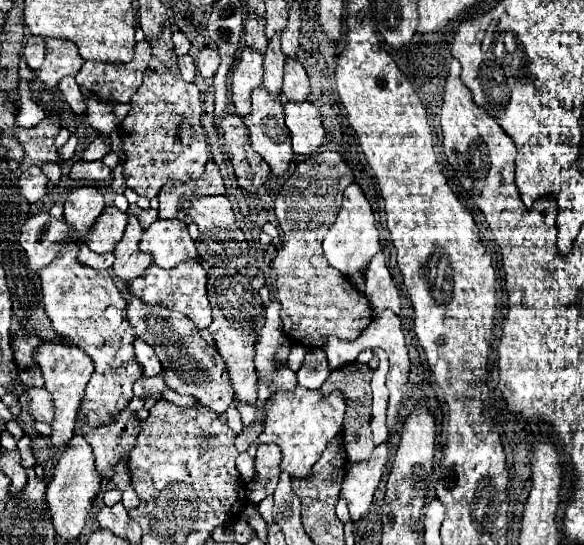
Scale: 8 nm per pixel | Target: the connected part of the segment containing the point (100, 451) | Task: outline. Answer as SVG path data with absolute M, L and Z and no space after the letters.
M124 410L116 422L98 430L88 430L88 426L84 426L84 434L88 434L88 442L94 448L96 470L104 478L112 478L116 474L116 464L128 460L136 446L136 436L142 428L140 424L134 410Z

